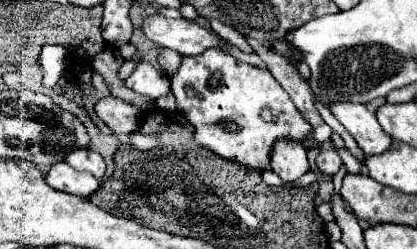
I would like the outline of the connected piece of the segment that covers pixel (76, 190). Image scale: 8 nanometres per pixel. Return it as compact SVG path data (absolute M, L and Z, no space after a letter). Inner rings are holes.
M65 162L55 164L49 170L47 182L55 190L61 190L61 192L67 192L67 194L75 194L79 198L89 198L99 188L99 182L89 172L79 172L79 170L71 168Z

